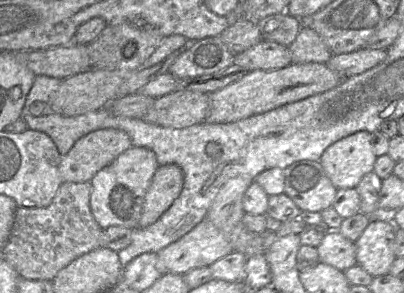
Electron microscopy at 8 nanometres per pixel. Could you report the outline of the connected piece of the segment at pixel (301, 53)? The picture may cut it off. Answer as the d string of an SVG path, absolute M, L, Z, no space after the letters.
M301 27L288 49L294 64L326 63L333 55L320 36L306 27Z

